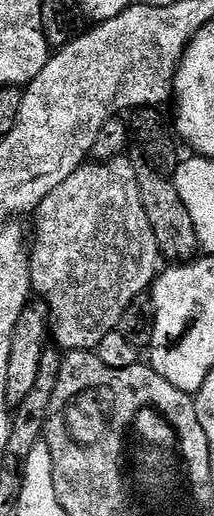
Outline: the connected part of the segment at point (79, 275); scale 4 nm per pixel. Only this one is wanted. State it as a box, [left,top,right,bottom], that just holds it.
[30,155,163,351]

